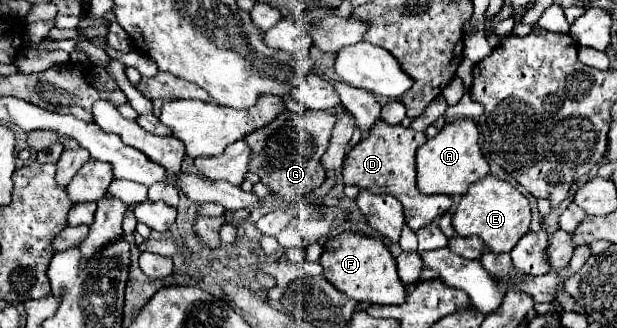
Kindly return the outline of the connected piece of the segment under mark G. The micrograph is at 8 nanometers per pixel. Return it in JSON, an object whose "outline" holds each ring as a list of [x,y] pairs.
{"outline":[[[285,111],[263,129],[253,131],[245,137],[245,143],[251,149],[249,171],[257,173],[261,177],[261,183],[269,187],[271,195],[279,197],[281,201],[293,201],[307,195],[309,191],[317,189],[325,179],[321,155],[329,145],[335,121],[337,117],[331,111],[305,111],[301,115]]]}

